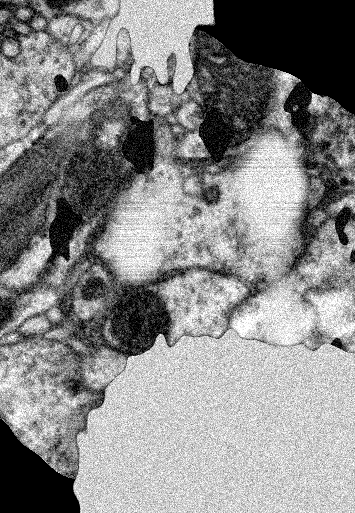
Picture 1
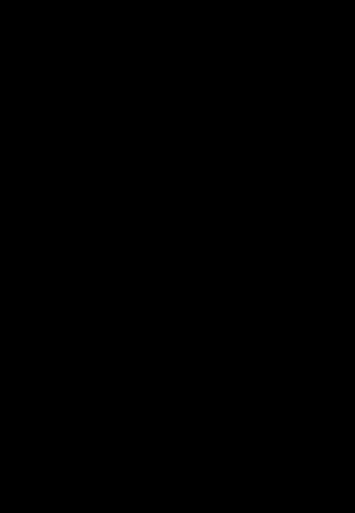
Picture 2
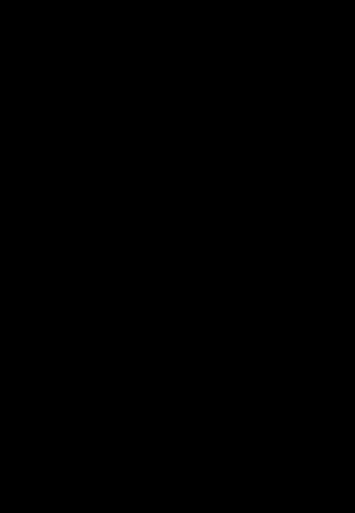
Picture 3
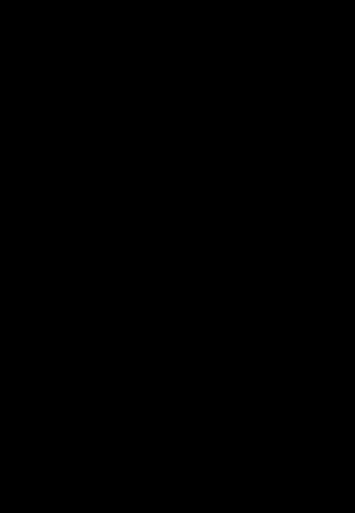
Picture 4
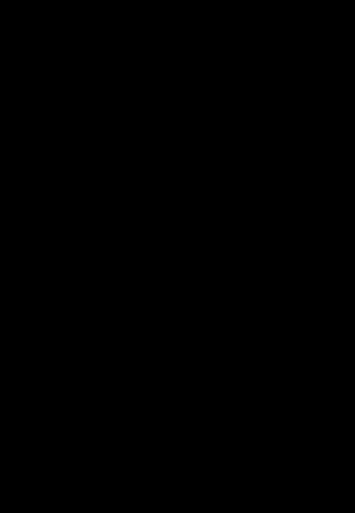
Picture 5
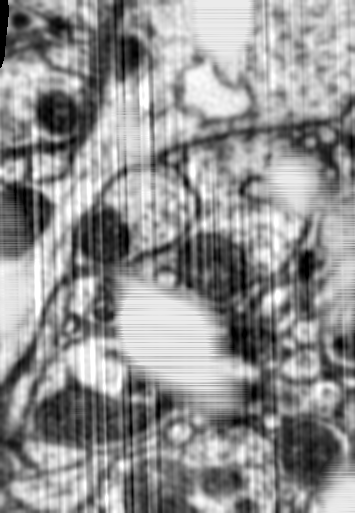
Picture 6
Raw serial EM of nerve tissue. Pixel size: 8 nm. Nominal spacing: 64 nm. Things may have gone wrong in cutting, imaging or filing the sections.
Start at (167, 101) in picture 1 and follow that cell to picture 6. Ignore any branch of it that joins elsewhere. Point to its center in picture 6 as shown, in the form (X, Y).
(303, 365)

